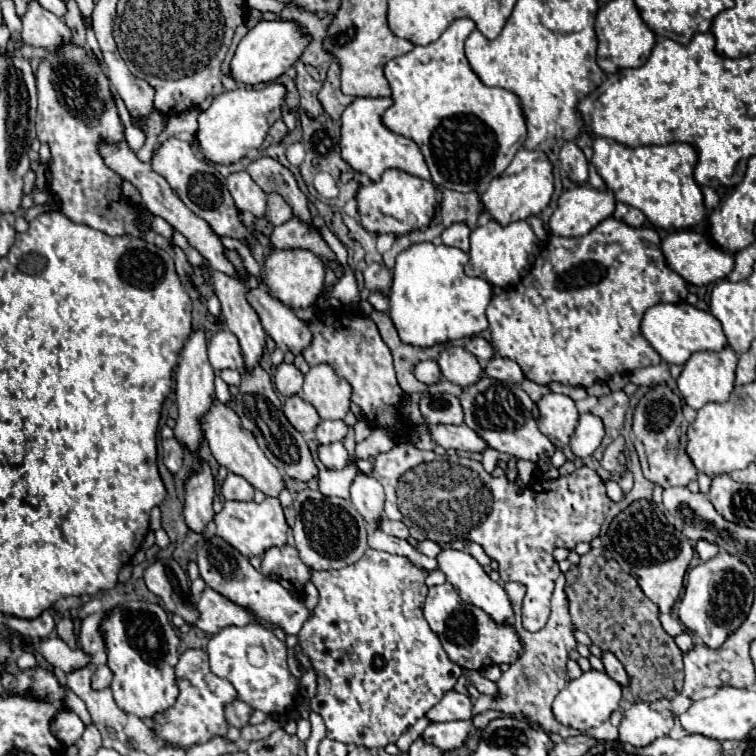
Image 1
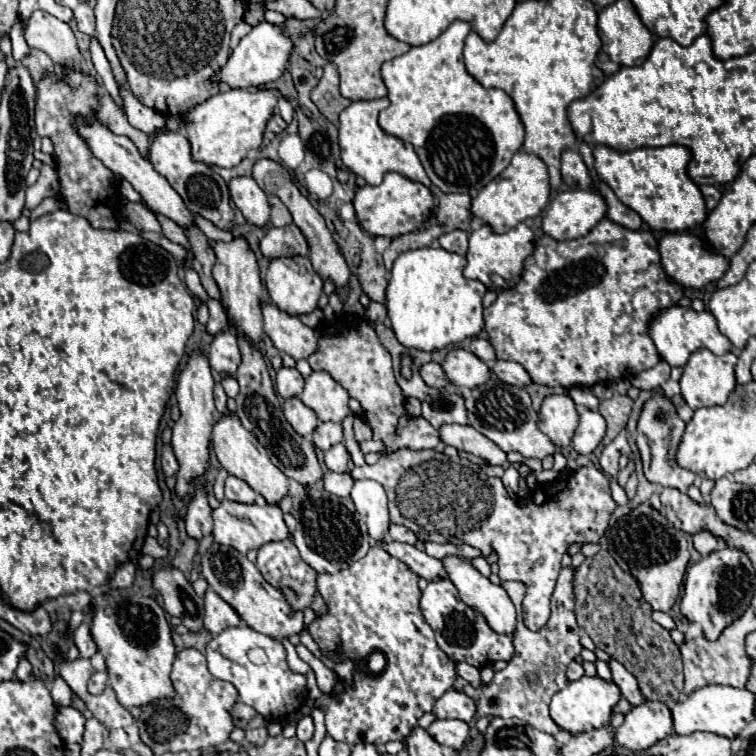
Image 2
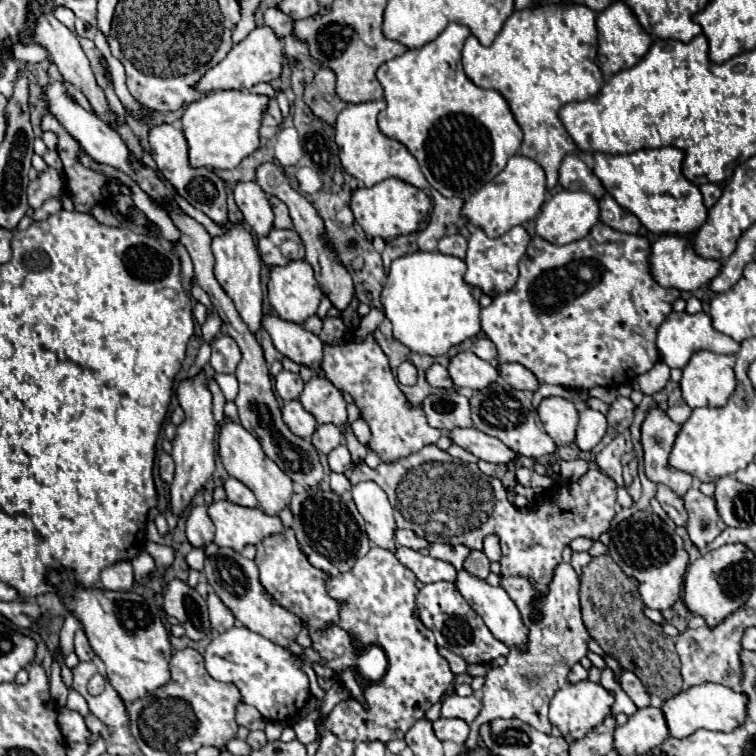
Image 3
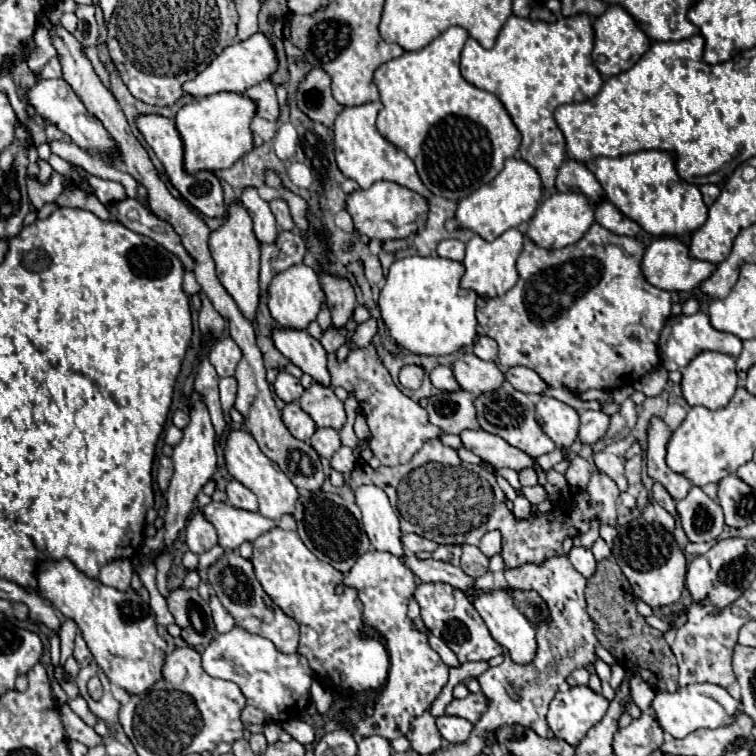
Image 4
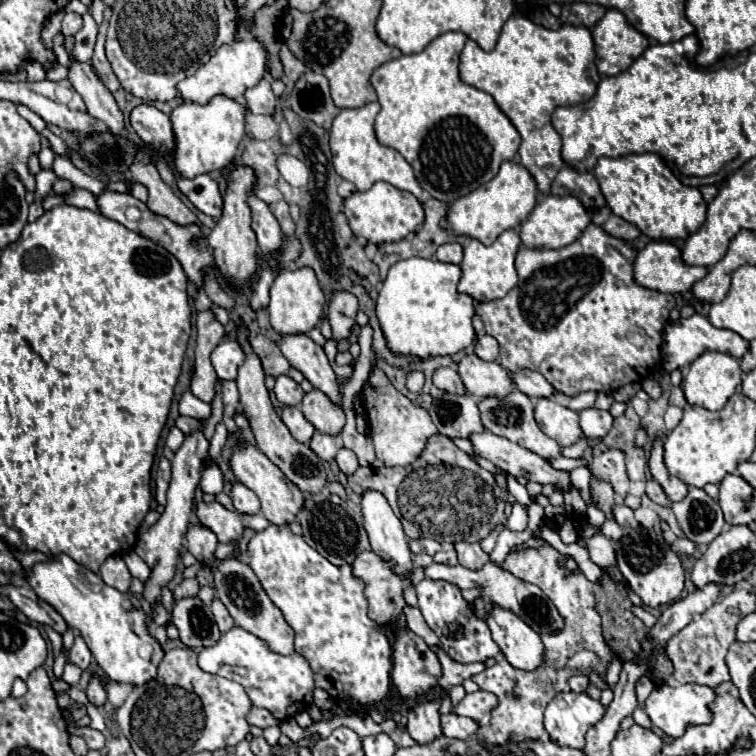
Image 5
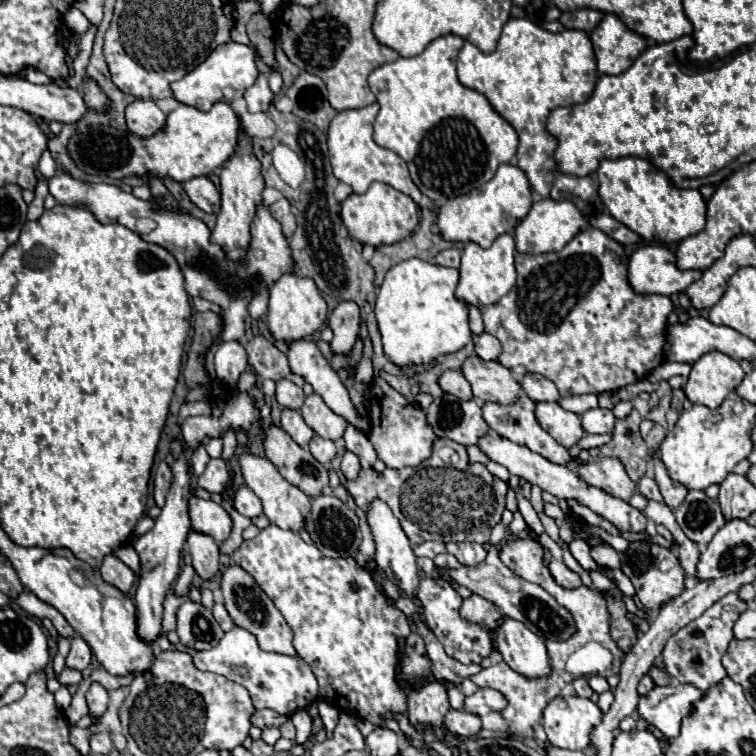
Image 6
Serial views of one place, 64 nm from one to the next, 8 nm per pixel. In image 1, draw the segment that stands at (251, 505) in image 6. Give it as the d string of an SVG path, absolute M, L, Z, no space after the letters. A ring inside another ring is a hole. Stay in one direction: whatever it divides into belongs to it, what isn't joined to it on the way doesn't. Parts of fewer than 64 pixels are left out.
M228 472L226 480L222 484L222 494L226 500L252 500L254 488L242 476Z

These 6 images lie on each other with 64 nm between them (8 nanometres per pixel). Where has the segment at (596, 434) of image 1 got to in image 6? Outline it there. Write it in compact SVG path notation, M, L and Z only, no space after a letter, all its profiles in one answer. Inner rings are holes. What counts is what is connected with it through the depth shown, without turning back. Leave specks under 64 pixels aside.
M594 408L582 414L582 426L588 434L608 434L614 428L614 414L612 410L604 410L604 408Z

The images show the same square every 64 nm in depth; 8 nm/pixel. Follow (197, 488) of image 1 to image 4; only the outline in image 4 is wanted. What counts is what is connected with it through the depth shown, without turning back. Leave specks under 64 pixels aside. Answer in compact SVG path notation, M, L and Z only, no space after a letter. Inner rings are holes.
M196 512L188 524L186 524L186 544L188 550L194 554L204 554L212 546L218 544L214 526L202 516L202 512Z

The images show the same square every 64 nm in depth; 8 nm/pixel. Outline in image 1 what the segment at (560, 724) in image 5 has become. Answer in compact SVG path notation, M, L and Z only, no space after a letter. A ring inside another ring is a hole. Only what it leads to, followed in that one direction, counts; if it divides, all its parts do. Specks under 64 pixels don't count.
M590 670L566 684L566 688L554 698L552 712L560 724L568 728L576 728L580 732L588 732L592 728L598 728L602 722L610 718L610 714L618 708L620 698L622 698L622 688L618 682L614 682L606 672Z

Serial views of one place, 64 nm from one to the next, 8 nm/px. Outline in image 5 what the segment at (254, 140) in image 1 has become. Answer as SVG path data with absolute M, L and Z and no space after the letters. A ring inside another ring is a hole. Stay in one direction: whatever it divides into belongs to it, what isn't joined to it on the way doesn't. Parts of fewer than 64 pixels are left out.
M216 96L204 106L194 102L176 106L170 114L174 132L174 150L170 154L170 164L174 172L180 178L194 178L198 174L222 170L232 164L238 152L238 142L244 136L244 110L244 106L226 96Z

